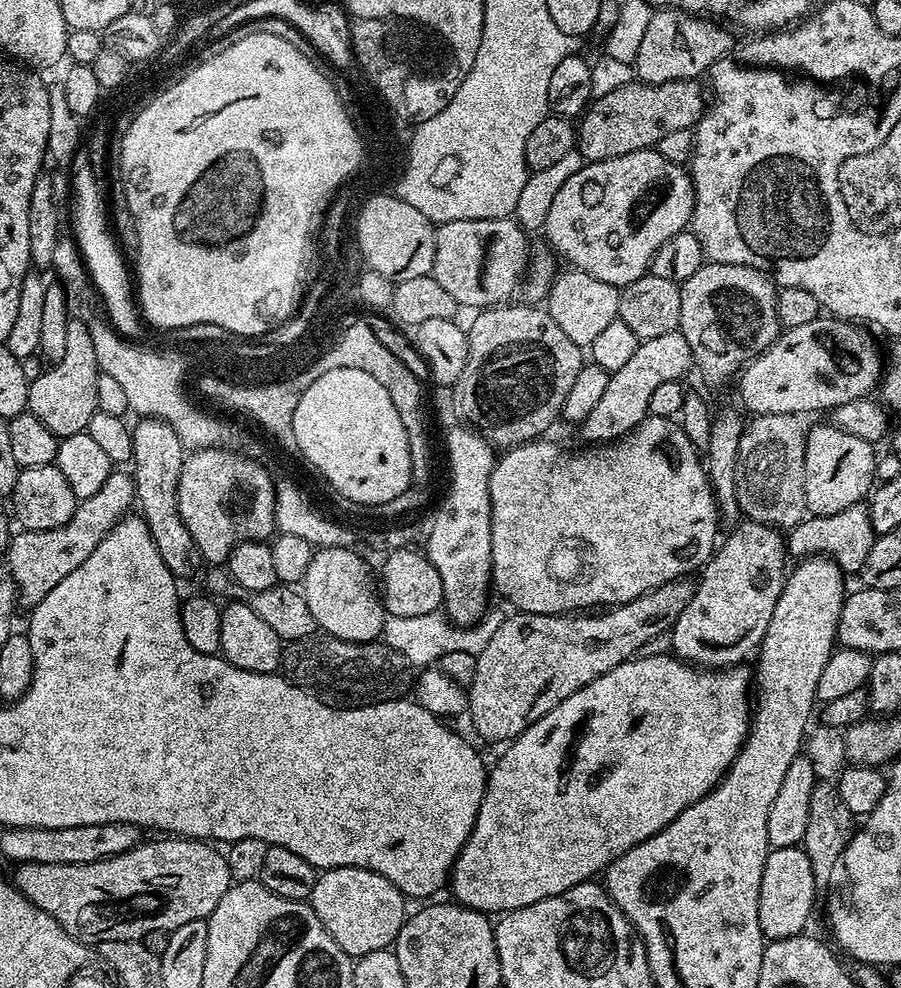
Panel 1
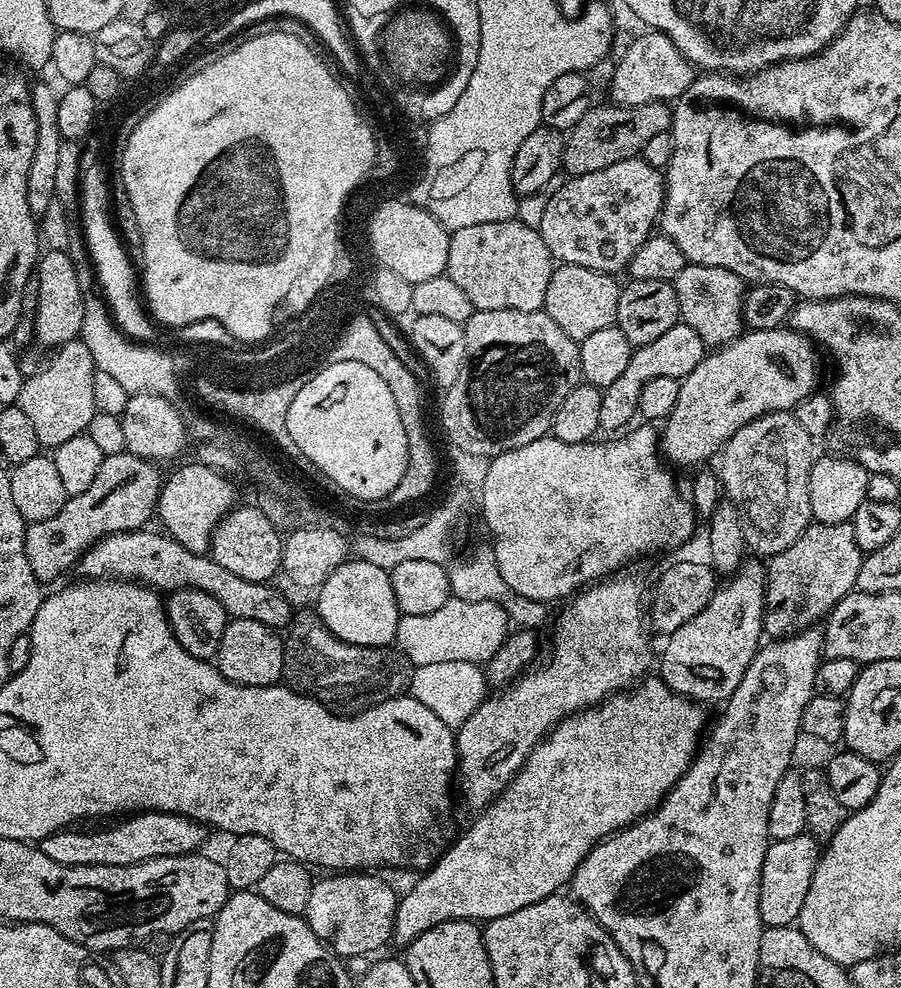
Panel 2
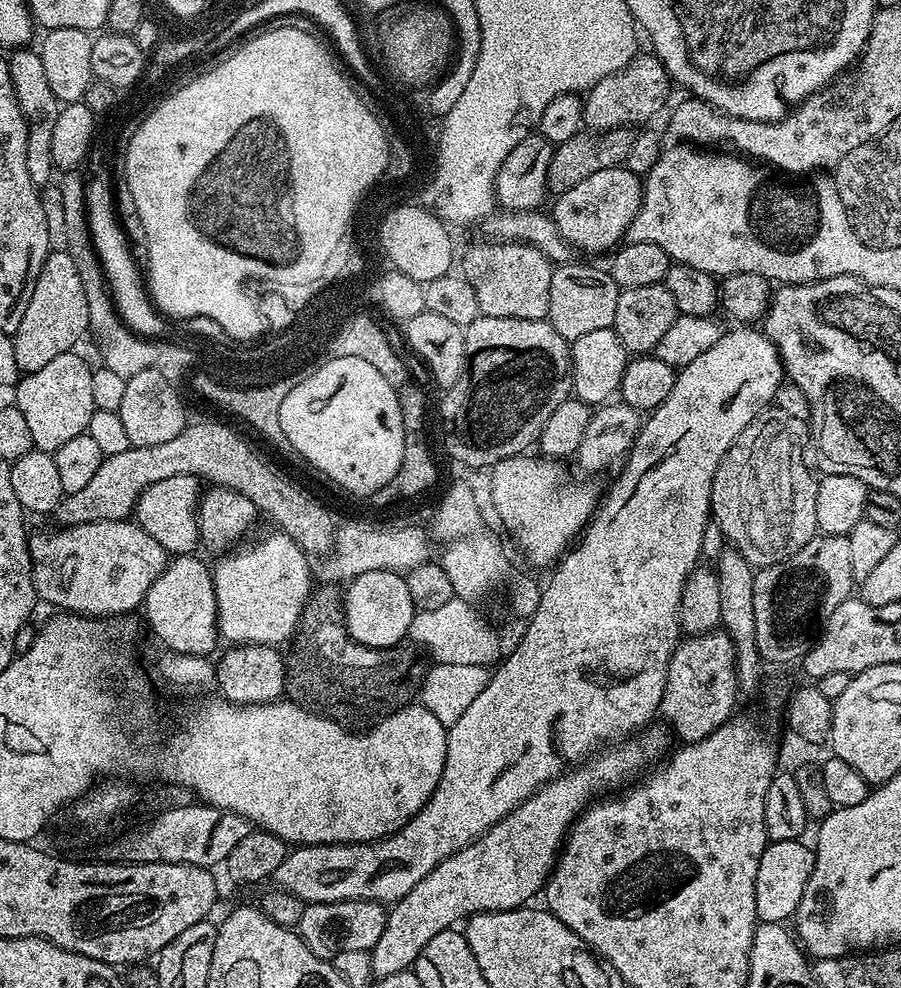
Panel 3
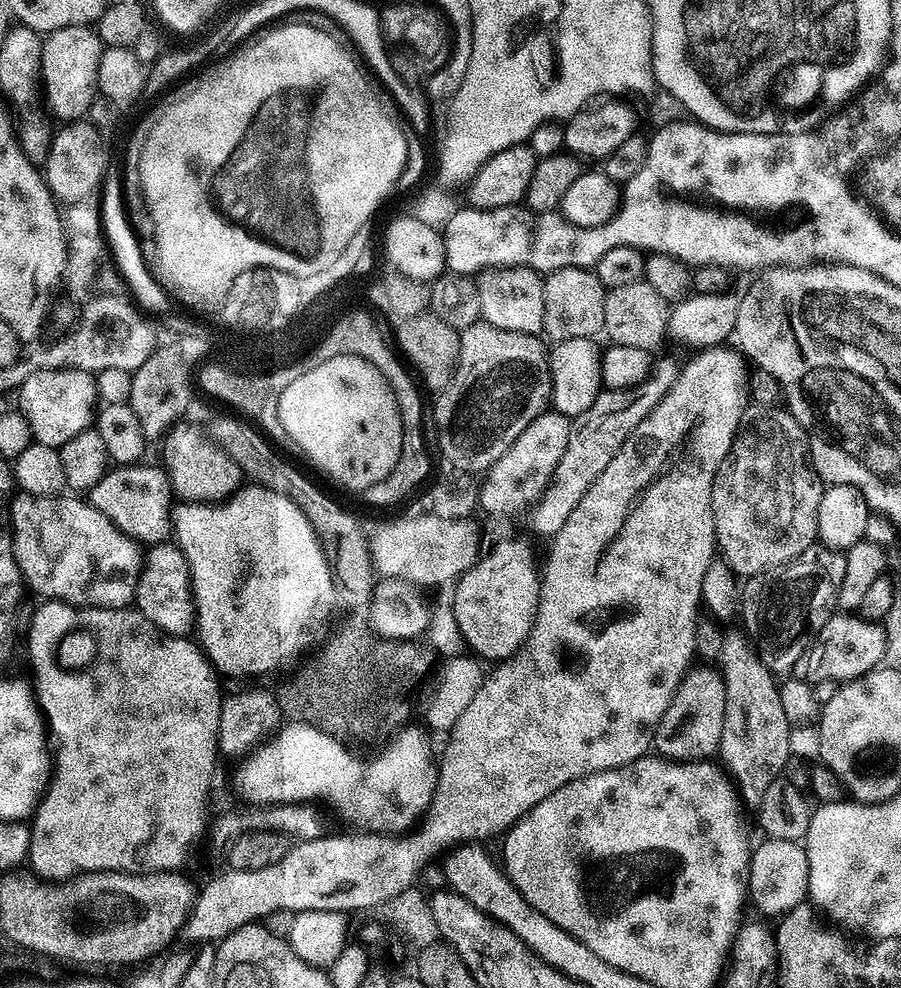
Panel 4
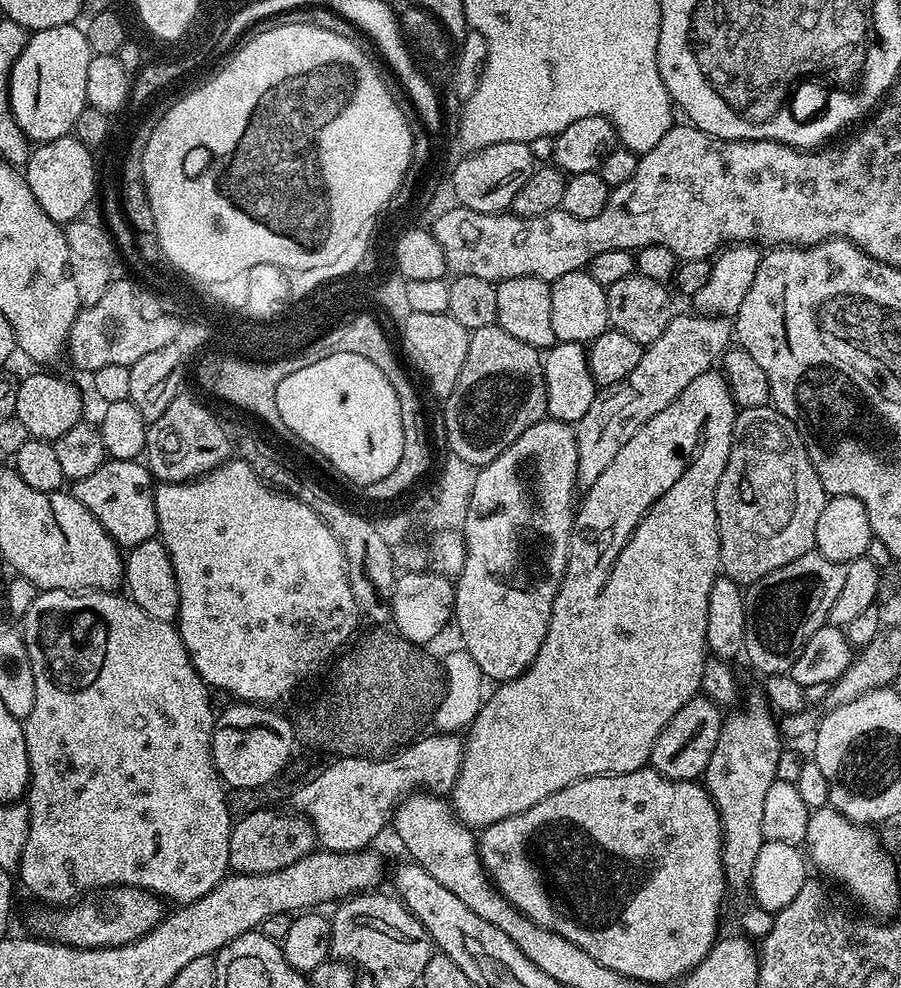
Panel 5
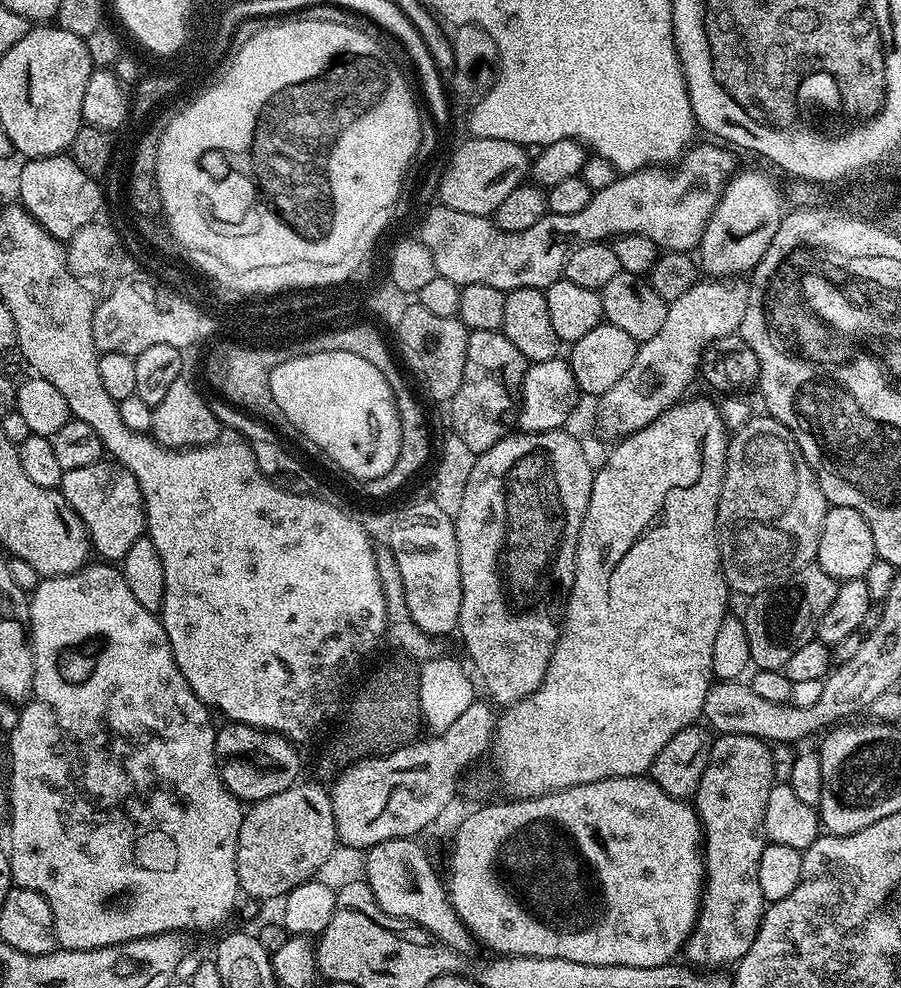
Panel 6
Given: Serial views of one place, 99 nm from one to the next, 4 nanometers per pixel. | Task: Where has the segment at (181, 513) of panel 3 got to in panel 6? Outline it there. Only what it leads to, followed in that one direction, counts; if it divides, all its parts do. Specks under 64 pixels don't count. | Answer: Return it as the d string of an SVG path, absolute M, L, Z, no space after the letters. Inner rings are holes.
M101 458L97 464L90 466L78 466L78 470L66 470L64 477L60 479L60 493L66 498L66 502L82 518L84 528L88 531L88 538L91 547L94 549L97 557L103 558L108 562L123 561L126 550L138 542L138 538L145 535L146 521L144 519L144 499L142 490L134 478L130 469L123 468L122 465L113 462L108 458Z

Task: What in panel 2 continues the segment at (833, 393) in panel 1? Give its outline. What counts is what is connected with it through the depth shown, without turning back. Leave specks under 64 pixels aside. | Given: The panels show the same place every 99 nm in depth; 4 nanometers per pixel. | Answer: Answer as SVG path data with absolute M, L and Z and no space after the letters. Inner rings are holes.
M788 326L771 328L770 330L748 330L739 336L737 340L733 340L731 344L725 344L717 347L715 350L709 351L707 355L705 355L704 361L694 370L690 370L690 374L680 381L678 402L674 402L674 410L668 415L668 419L663 421L662 452L666 457L667 463L672 466L681 464L684 468L690 468L689 470L695 469L697 466L710 461L708 459L710 459L711 456L713 459L713 457L719 453L720 449L724 447L725 442L727 442L739 428L746 426L754 418L763 416L766 412L786 412L794 409L796 405L802 403L806 397L817 391L818 386L816 386L816 383L820 380L820 360L816 357L816 352L818 353L817 345L813 343L809 337L804 336Z

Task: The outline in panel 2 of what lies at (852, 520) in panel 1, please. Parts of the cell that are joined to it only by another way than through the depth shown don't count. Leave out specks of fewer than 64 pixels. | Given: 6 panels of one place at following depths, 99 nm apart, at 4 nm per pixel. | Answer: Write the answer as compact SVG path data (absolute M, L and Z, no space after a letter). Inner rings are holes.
M811 523L786 550L771 557L766 564L764 585L764 636L794 636L823 621L832 608L856 587L858 570L865 553L854 538L854 526Z

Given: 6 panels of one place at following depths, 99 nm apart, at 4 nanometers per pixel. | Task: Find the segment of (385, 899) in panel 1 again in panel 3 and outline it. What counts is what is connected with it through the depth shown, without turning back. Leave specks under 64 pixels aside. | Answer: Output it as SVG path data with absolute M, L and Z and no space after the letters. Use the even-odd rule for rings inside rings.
M339 900L305 904L298 931L306 946L310 946L310 950L318 954L318 958L332 962L337 959L335 956L339 952L371 953L378 938L382 938L382 930L386 930L387 921L388 912L383 904L373 900Z

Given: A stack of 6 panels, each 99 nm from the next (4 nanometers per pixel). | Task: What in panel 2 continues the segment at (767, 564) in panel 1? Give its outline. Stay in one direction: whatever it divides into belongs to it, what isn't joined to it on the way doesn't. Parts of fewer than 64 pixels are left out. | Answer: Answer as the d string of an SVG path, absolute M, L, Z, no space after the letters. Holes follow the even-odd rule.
M756 558L745 559L744 563L725 580L728 581L725 584L723 581L717 587L709 602L694 615L694 618L690 618L685 625L679 626L666 636L663 641L665 642L664 653L660 656L659 679L663 680L666 686L670 686L672 692L687 696L689 700L703 702L705 705L712 704L715 700L727 701L728 697L734 694L754 654L760 651L764 636L765 565Z

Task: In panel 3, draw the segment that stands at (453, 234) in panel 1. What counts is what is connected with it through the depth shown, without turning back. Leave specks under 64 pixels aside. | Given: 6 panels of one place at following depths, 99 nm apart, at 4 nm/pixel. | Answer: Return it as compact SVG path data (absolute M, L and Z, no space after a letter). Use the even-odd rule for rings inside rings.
M484 242L476 244L464 256L464 261L459 261L458 268L464 277L474 286L474 295L478 297L478 306L482 316L494 318L530 318L542 320L547 317L550 306L550 278L553 265L534 246L519 242Z

